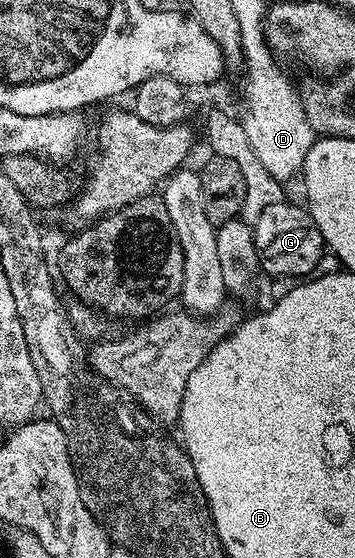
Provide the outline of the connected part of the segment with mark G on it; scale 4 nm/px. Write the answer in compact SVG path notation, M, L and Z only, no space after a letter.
M277 202L266 206L254 222L253 238L256 239L260 271L265 277L294 275L306 278L318 260L326 254L326 245L318 226L313 222L307 207Z

